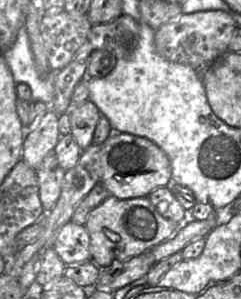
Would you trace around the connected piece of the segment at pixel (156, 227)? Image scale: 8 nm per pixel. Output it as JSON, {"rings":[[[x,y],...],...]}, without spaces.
{"rings":[[[109,196],[88,214],[85,228],[90,236],[90,252],[92,261],[100,268],[110,266],[113,262],[125,262],[138,256],[160,243],[170,239],[180,227],[179,224],[161,216],[148,197],[118,199]]]}

